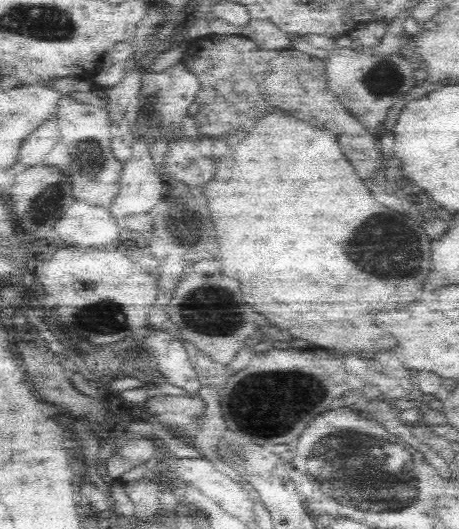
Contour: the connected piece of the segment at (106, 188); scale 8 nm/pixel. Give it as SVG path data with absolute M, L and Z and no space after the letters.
M70 95L61 97L59 108L60 112L56 115L60 118L60 142L50 152L48 164L64 168L72 174L76 200L106 208L118 194L118 182L123 171L123 163L118 162L112 155L108 111L100 108L100 105L77 102Z

